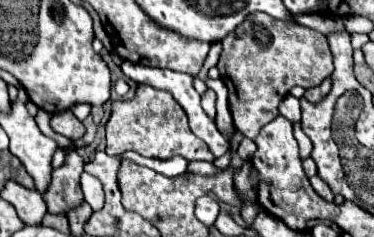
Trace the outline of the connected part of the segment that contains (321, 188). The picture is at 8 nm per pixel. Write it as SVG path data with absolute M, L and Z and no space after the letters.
M314 175L312 179L310 179L310 183L312 183L312 187L314 187L314 191L320 195L320 197L324 197L326 201L334 201L334 193L330 191L330 187L318 177L318 175Z

